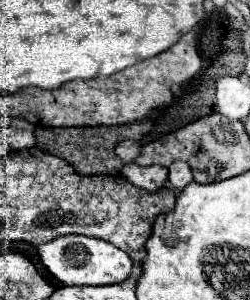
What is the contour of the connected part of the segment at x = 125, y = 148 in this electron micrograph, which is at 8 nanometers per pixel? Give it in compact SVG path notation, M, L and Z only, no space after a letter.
M121 141L121 145L117 145L115 153L123 163L131 163L141 151L141 143L139 141Z

